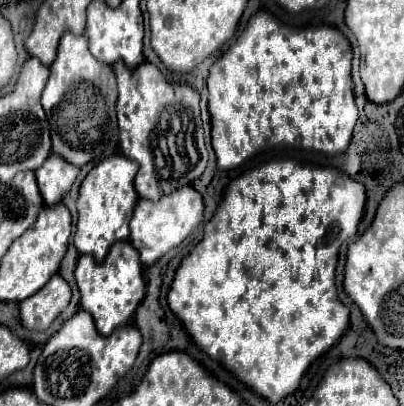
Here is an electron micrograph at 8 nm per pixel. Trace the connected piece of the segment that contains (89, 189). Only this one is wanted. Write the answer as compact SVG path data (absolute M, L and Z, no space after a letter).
M109 155L97 167L93 167L79 187L77 199L77 231L75 231L75 247L79 253L93 255L97 261L107 257L109 247L115 241L129 239L129 221L133 215L133 207L139 195L133 189L133 179L137 173L135 161L123 155Z

